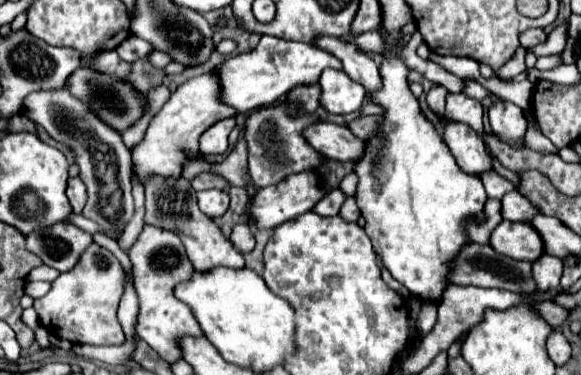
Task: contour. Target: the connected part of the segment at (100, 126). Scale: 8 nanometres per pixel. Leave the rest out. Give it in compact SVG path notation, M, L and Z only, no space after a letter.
M66 87L56 91L30 93L24 99L22 113L44 127L50 137L70 145L76 153L80 179L88 189L88 203L82 215L96 221L108 235L122 233L134 215L134 201L130 195L130 151L122 143L122 137L104 125L94 113L90 113L82 101L74 99Z

